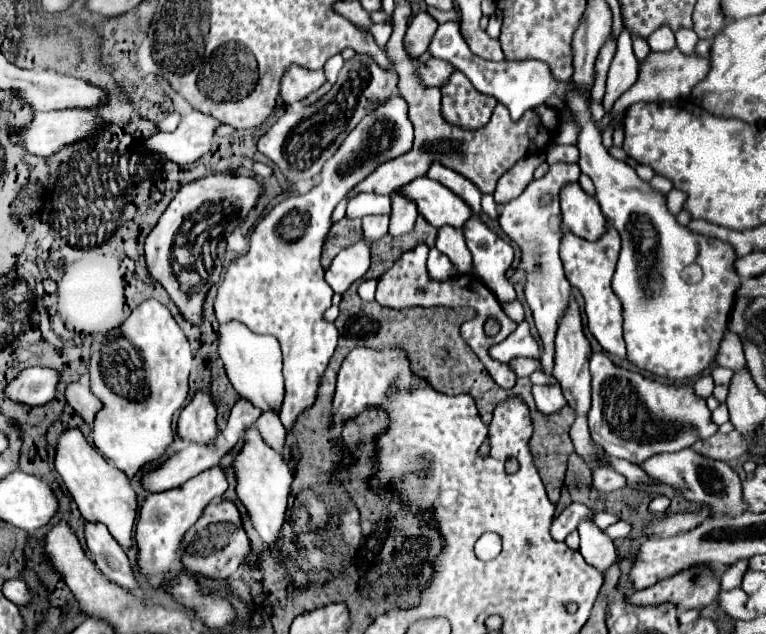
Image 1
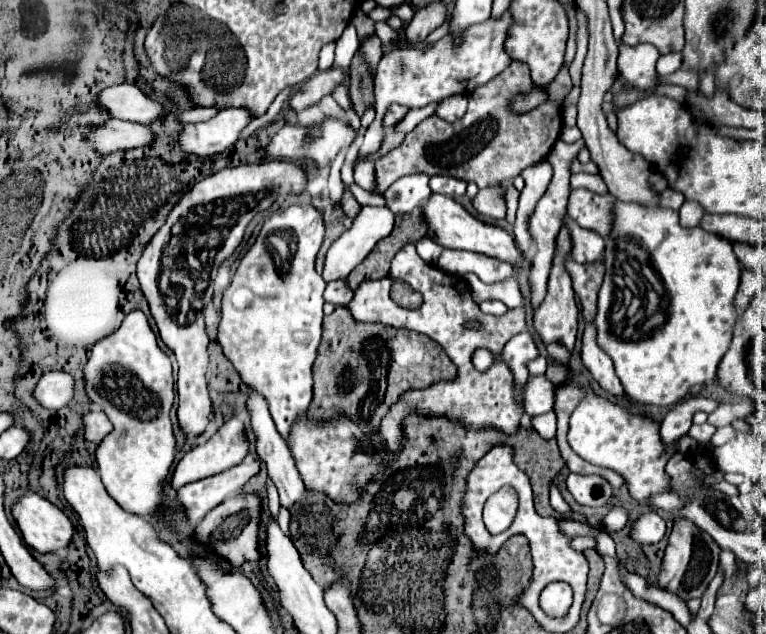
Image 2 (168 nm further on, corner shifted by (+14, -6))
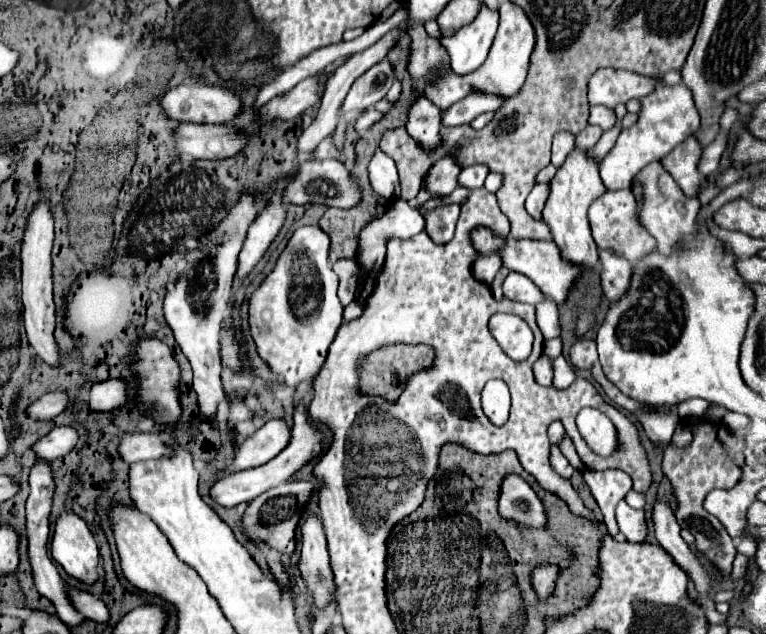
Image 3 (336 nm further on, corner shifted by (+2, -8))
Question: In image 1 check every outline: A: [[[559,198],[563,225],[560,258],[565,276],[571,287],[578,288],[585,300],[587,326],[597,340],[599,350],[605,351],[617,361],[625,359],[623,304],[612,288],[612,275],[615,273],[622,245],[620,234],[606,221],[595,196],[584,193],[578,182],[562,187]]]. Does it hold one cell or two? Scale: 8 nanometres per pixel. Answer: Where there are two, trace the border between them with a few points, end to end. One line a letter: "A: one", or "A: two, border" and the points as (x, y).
A: two, border (606, 221), (605, 230), (597, 239), (592, 241), (581, 238), (563, 228)

